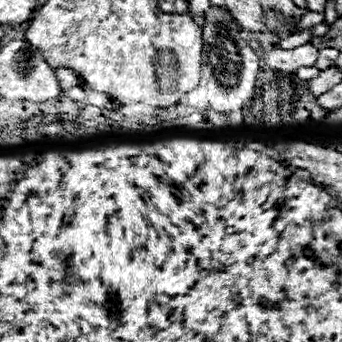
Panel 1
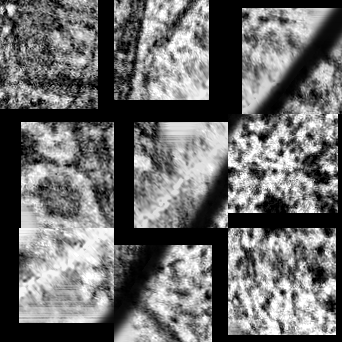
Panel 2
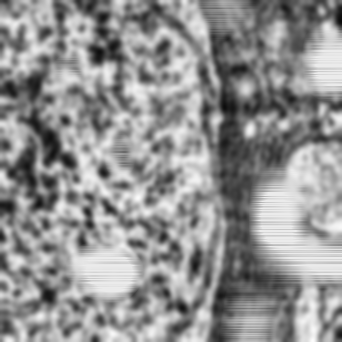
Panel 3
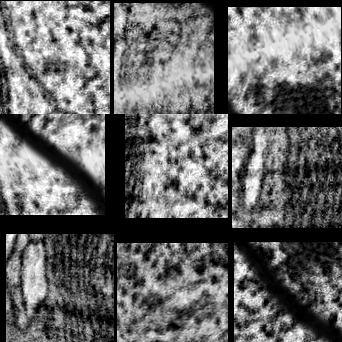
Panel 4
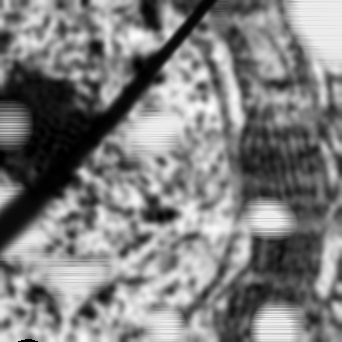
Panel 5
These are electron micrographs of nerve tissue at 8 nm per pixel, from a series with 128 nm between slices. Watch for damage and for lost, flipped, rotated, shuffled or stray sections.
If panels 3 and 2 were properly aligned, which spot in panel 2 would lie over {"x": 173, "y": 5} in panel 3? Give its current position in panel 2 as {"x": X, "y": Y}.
{"x": 157, "y": 13}

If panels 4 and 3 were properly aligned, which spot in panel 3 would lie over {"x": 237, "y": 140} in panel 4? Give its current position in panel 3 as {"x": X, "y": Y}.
{"x": 341, "y": 144}

